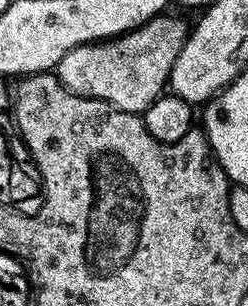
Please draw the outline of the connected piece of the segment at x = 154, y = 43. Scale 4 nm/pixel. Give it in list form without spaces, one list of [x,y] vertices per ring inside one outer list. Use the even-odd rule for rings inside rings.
[[[158,16],[150,19],[145,25],[114,40],[88,42],[73,47],[56,66],[55,74],[60,85],[74,94],[105,100],[110,106],[116,106],[130,114],[142,115],[143,111],[149,108],[149,104],[153,104],[153,100],[157,100],[159,95],[168,89],[170,70],[182,46],[185,45],[189,33],[188,24],[183,23],[181,19],[165,17]]]

